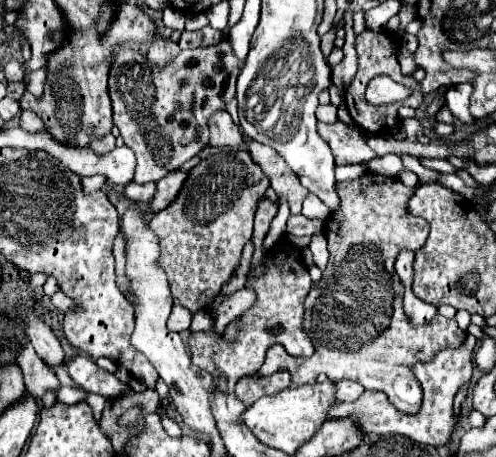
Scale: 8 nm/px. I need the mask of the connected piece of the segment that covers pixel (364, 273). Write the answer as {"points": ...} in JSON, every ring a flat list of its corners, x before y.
{"points":[[366,172,356,180,338,182,342,210,330,216,326,230,330,262,324,270,324,276,312,284,312,290,304,304,304,330,310,332,316,352,310,358,294,358,286,354,286,350,272,346,266,352,266,362,254,376,270,376,278,370,288,370,292,388,314,382,318,374,326,374,330,380,348,378,356,380,366,390,382,390,388,400,402,412,412,414,414,410,420,410,422,388,410,370,412,362,424,362,434,358,436,350,460,346,466,334,456,326,454,320,448,320,444,316,436,316,434,320,424,322,424,326,412,326,412,322,404,314,404,286,394,270,394,262,402,248,420,250,428,238,428,222,424,218,408,214,408,200,412,196,410,190,412,188,406,188,398,178,384,178,372,172]]}

